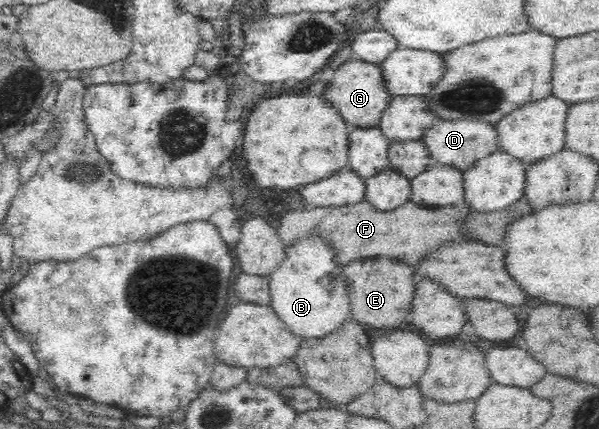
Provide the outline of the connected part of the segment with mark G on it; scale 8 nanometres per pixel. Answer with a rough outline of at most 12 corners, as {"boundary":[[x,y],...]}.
{"boundary":[[348,59],[323,97],[350,129],[377,126],[392,96],[378,64]]}

